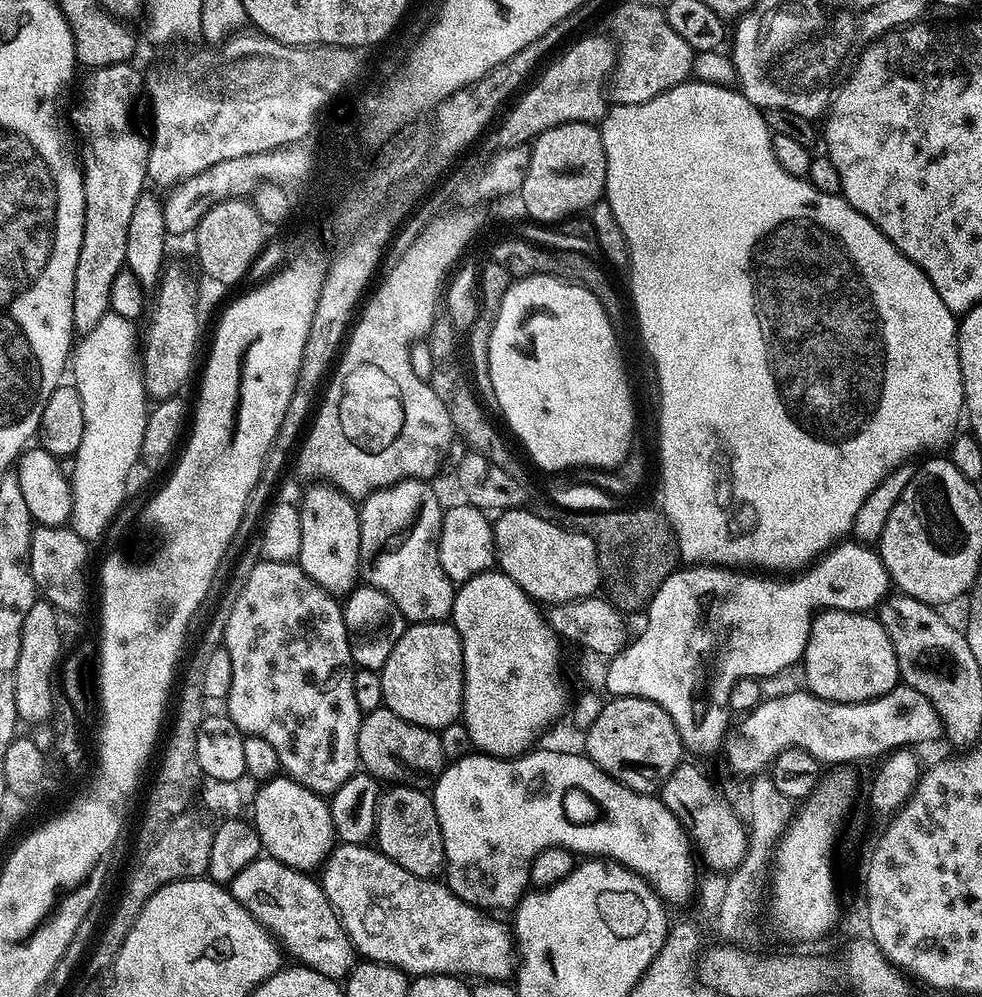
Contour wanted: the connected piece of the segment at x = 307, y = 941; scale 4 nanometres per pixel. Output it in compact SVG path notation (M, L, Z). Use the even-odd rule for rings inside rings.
M257 858L233 878L230 891L232 897L283 945L287 955L289 952L290 955L300 959L297 961L303 967L312 968L318 974L339 981L341 978L347 977L357 963L358 953L352 947L352 941L349 940L342 922L336 916L336 911L330 906L319 879L313 878L309 873L298 872L296 869L271 858Z

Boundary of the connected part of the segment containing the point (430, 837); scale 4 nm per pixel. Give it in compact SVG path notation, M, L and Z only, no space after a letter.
M400 782L395 786L388 786L379 793L379 800L375 807L375 847L386 858L398 862L402 870L406 870L415 876L435 877L436 871L445 867L444 863L444 839L442 830L438 826L438 814L434 810L434 802L431 795L423 787L409 786L407 783Z

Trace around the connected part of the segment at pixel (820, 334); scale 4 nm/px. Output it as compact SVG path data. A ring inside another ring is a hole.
M685 82L685 83L682 83L682 84L679 84L679 85L678 85L678 86L674 86L674 87L673 87L673 88L671 88L671 89L670 89L670 90L666 90L666 91L665 91L665 92L663 92L663 93L662 93L662 94L658 94L658 95L657 95L657 96L655 96L655 97L654 97L654 98L650 98L650 102L642 102L642 103L641 103L641 104L618 104L618 103L613 103L613 104L612 104L612 105L611 105L611 107L609 107L609 109L608 109L608 111L607 111L607 112L605 112L605 114L604 114L604 119L603 119L603 121L602 121L602 123L601 123L601 124L600 124L600 125L599 125L599 130L600 130L600 133L601 133L601 134L602 134L602 142L603 142L603 143L604 143L604 149L605 149L605 150L606 150L606 182L605 182L605 183L604 183L604 191L605 191L605 193L606 193L606 199L607 199L607 202L608 202L608 205L609 205L609 206L610 206L610 210L611 210L611 211L612 211L612 213L613 213L613 214L614 214L614 218L615 218L615 219L616 219L616 221L617 221L617 222L618 222L618 226L620 226L620 227L621 227L621 230L622 230L622 234L624 234L624 235L625 235L625 239L626 239L626 241L627 241L627 242L628 242L628 264L629 264L629 265L630 265L630 269L631 269L631 268L632 268L632 293L630 293L630 300L632 300L632 301L633 301L633 302L635 302L635 304L639 304L639 310L640 310L640 320L641 320L641 322L642 322L642 323L643 323L643 330L644 330L644 336L645 336L645 337L647 337L647 344L649 344L649 348L650 348L650 349L651 349L651 350L652 350L652 355L653 355L653 356L654 356L654 357L655 357L655 365L656 365L656 367L657 367L657 372L656 372L656 374L655 374L655 375L654 375L654 380L655 380L655 381L657 381L657 382L658 382L658 383L660 383L660 465L658 465L658 472L659 472L659 473L661 473L661 474L663 474L663 476L664 476L664 477L666 477L666 490L667 490L667 492L668 492L668 495L667 495L667 506L668 506L668 512L669 512L669 515L670 515L670 517L671 517L671 518L672 518L672 521L673 521L673 524L676 524L676 529L677 529L677 532L679 532L679 533L680 533L680 541L681 541L681 543L682 543L682 544L683 544L683 547L684 547L684 555L685 555L685 556L688 556L688 558L689 558L689 565L690 565L690 566L691 566L691 565L694 565L694 564L711 564L711 563L713 563L713 562L715 562L715 563L717 563L717 564L719 564L719 565L721 565L721 566L757 566L757 567L758 567L758 568L759 568L759 569L762 569L762 570L772 570L772 569L768 569L768 568L792 568L792 569L788 569L788 570L800 570L800 569L803 569L803 568L804 568L804 567L805 567L805 566L808 566L808 565L811 565L811 564L812 564L812 563L813 563L813 561L815 561L815 560L816 560L816 559L817 559L817 558L819 558L819 557L821 557L821 556L823 556L823 555L824 555L824 553L825 553L825 552L827 552L827 551L828 551L828 549L829 549L829 548L831 548L831 547L833 547L833 545L835 545L835 544L836 544L836 543L837 543L837 542L840 542L840 541L843 541L843 540L844 540L844 539L845 539L845 537L847 537L847 536L848 536L848 535L849 535L849 533L851 533L851 530L852 530L852 523L853 523L853 522L854 522L854 514L858 514L858 506L862 506L862 502L866 502L866 498L867 498L867 497L868 497L868 495L869 495L869 494L870 494L870 490L874 490L874 486L878 486L878 482L882 482L882 478L886 478L886 474L890 474L890 470L894 470L894 469L895 469L895 468L897 468L897 466L899 466L899 465L900 465L900 464L902 464L902 463L905 463L905 462L908 462L908 461L911 461L911 460L912 460L912 459L913 459L913 457L912 457L912 455L914 455L914 454L915 454L915 452L920 452L920 451L922 451L922 450L923 450L923 448L928 448L928 447L930 447L930 446L931 446L931 444L936 444L936 443L938 443L938 442L939 442L939 440L944 440L944 439L945 439L945 440L944 440L944 441L947 441L947 440L948 440L948 439L949 439L949 437L951 437L951 436L952 436L952 435L953 435L953 432L954 432L954 429L952 429L952 427L954 427L954 426L955 426L955 424L956 424L956 423L958 423L958 422L959 422L959 420L962 420L962 413L963 413L963 412L964 412L964 411L965 411L965 406L964 406L964 383L963 383L963 382L962 382L962 370L961 370L961 369L960 369L960 351L959 351L959 350L958 350L958 338L957 338L957 337L956 337L956 334L957 334L957 331L958 331L958 316L957 316L957 313L954 313L954 312L951 312L951 310L950 310L950 309L948 309L948 307L947 307L947 306L946 306L946 302L942 302L942 298L938 298L938 290L934 290L934 286L933 286L933 285L932 285L932 283L931 283L931 282L930 282L930 278L926 278L926 274L925 274L925 273L924 273L924 272L923 272L923 271L922 271L922 270L921 270L921 268L920 268L920 267L919 267L919 266L917 266L917 265L916 265L916 264L915 264L915 263L914 263L914 262L910 262L910 258L906 258L906 254L902 254L902 253L901 253L901 252L900 252L900 251L898 251L898 250L897 250L897 248L896 248L896 247L894 247L894 246L893 246L893 245L892 245L892 243L891 243L891 242L890 242L890 238L886 238L886 234L882 234L882 230L878 230L878 226L874 226L874 222L870 222L870 221L869 221L869 220L867 220L867 218L866 218L866 217L865 217L865 216L864 216L864 215L862 215L862 213L861 213L861 212L859 212L859 211L858 211L858 210L854 210L854 206L850 206L850 205L849 205L849 204L848 204L848 202L847 202L847 200L845 200L845 199L843 199L843 198L837 198L837 197L835 197L835 196L831 196L831 195L830 195L830 194L822 194L822 193L821 193L821 192L820 192L820 191L819 191L819 190L817 190L817 189L816 189L816 187L814 187L814 185L812 185L812 184L810 184L810 183L808 183L808 181L807 181L807 179L804 179L804 178L801 178L801 177L798 177L798 176L791 176L791 175L790 175L790 174L786 174L786 170L782 170L782 166L778 166L778 158L774 158L774 150L773 150L773 149L772 149L772 137L773 137L773 134L772 134L772 131L771 131L771 130L770 130L770 129L768 129L768 124L767 124L767 122L765 122L765 121L764 121L764 112L763 112L763 111L761 111L761 109L759 109L759 108L757 108L757 107L756 107L756 105L754 105L754 104L752 104L752 103L751 103L751 102L750 102L750 101L749 101L749 100L747 100L747 99L746 99L746 97L744 97L744 93L743 93L743 92L741 92L741 91L739 91L739 90L737 90L737 89L736 89L736 88L735 88L735 87L732 87L732 86L725 86L725 85L723 85L723 84L702 84L702 83L699 83L699 82Z

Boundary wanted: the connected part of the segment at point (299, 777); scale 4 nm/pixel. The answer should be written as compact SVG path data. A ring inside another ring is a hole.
M261 559L248 572L248 577L244 580L244 585L240 588L240 593L236 596L236 601L232 604L232 609L228 612L228 621L224 624L224 640L222 646L230 654L230 666L234 666L234 679L230 681L230 694L226 701L226 714L238 726L238 730L245 736L257 736L266 738L270 746L278 754L278 762L281 769L286 773L289 780L296 780L302 786L309 788L311 792L316 792L325 798L331 797L344 782L354 775L360 768L358 758L358 730L362 713L358 706L358 701L354 699L354 674L356 668L352 663L352 651L348 641L348 631L344 621L344 609L338 603L337 597L327 592L324 588L319 588L317 584L309 578L300 568L299 563L286 561L268 561Z

